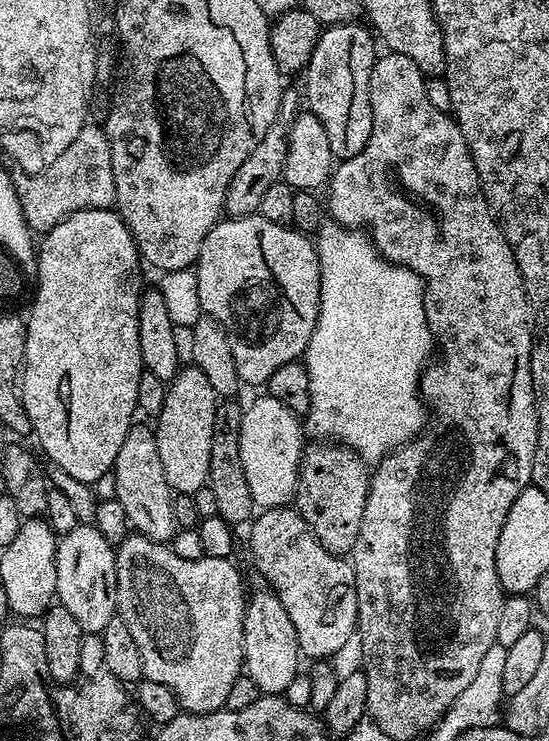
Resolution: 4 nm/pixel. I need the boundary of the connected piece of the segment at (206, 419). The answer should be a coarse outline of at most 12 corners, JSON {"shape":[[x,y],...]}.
{"shape":[[181,367],[154,418],[173,493],[208,483],[218,397]]}

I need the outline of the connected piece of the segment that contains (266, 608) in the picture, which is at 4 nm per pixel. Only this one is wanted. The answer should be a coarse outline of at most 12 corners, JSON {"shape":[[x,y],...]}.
{"shape":[[271,590],[244,606],[243,671],[283,694],[302,661],[294,622]]}

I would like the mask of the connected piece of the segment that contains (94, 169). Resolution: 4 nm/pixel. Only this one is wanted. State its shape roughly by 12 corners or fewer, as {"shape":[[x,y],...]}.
{"shape":[[88,127],[15,185],[26,222],[50,231],[112,208],[110,145]]}

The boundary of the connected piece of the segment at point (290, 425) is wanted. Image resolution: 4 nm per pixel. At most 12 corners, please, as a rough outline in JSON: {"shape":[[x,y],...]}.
{"shape":[[261,394],[244,408],[242,470],[257,509],[295,501],[306,432]]}

